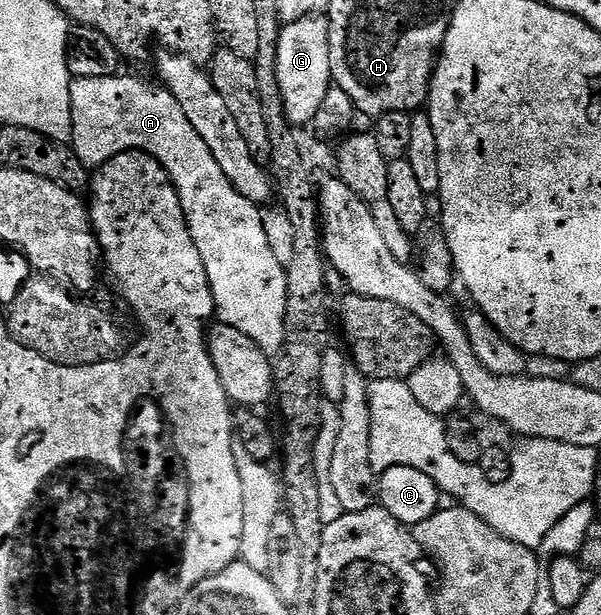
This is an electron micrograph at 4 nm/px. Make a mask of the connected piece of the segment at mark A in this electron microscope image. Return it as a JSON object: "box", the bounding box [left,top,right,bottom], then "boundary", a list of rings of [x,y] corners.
{"box":[70,74,288,357],"boundary":[[[117,74],[106,78],[82,78],[81,80],[73,79],[72,89],[70,90],[70,102],[72,103],[72,139],[70,143],[72,148],[78,154],[78,158],[82,158],[82,162],[90,170],[99,169],[101,164],[105,164],[106,161],[114,159],[115,156],[123,152],[149,152],[168,171],[168,177],[171,178],[172,185],[176,188],[178,198],[182,202],[182,210],[184,211],[190,234],[194,238],[194,246],[198,246],[198,254],[202,254],[202,266],[206,266],[206,278],[210,278],[210,290],[214,294],[214,302],[216,303],[215,319],[226,326],[234,326],[234,330],[246,334],[246,338],[254,338],[254,342],[258,342],[258,346],[268,357],[279,357],[280,353],[284,351],[286,278],[288,274],[281,257],[279,260],[276,257],[275,250],[272,249],[272,240],[268,237],[267,230],[264,229],[263,218],[260,217],[261,209],[244,198],[234,188],[230,178],[226,178],[226,174],[222,172],[222,166],[218,166],[218,161],[214,158],[214,154],[210,154],[210,146],[206,146],[206,142],[202,142],[202,138],[198,138],[198,130],[194,130],[194,126],[190,126],[190,118],[186,118],[186,114],[182,114],[182,106],[178,106],[178,102],[172,97],[167,88],[163,86],[155,88],[154,85],[147,84],[146,81],[139,80],[136,76],[124,75]]]}

